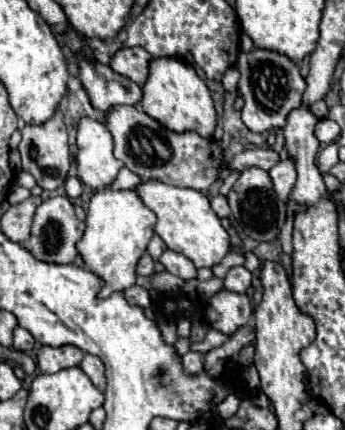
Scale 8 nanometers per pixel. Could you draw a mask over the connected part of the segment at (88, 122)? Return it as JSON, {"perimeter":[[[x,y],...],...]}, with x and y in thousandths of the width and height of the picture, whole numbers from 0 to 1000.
{"perimeter":[[[243,272],[226,291],[226,360],[220,360],[226,412],[243,430],[267,440],[296,440],[330,421],[359,379],[330,365],[325,347],[330,328],[319,305],[296,286]]]}

